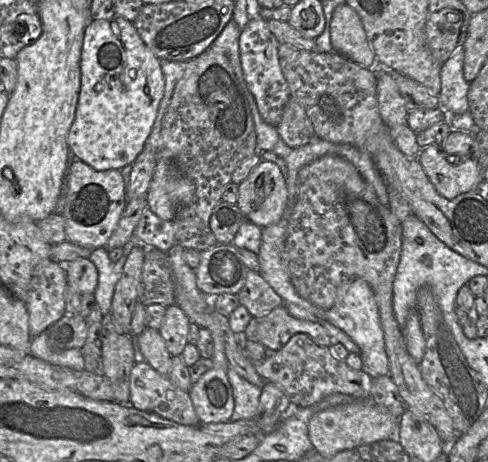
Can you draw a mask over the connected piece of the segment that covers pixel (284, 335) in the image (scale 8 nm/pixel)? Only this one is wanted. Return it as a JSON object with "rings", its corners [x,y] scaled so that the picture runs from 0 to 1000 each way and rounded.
{"rings":[[[582,662],[561,669],[545,684],[516,686],[498,734],[529,740],[545,755],[574,760],[607,723],[627,723],[662,751],[693,742],[684,740],[664,706],[650,697],[609,690],[596,684]]]}

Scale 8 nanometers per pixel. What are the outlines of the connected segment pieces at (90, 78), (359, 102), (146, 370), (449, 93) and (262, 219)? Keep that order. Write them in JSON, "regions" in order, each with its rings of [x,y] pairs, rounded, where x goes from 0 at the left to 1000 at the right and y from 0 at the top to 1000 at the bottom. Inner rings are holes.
{"regions":[[[[250,37],[189,43],[174,61],[164,126],[164,199],[137,310],[152,335],[199,370],[246,368],[270,357],[305,297],[338,171],[326,128],[297,97],[270,48]]],[[[580,93],[572,97],[570,121],[596,210],[625,236],[645,292],[748,325],[764,342],[777,318],[779,279],[791,273],[773,214],[775,147],[748,147],[684,108],[639,113]]],[[[301,784],[279,786],[268,803],[264,877],[373,922],[402,922],[412,916],[387,848],[363,840],[344,816],[326,810]]],[[[941,104],[908,139],[902,152],[904,195],[898,206],[906,229],[930,247],[959,240],[963,180],[951,169],[951,106]]],[[[535,348],[490,400],[486,446],[500,474],[541,494],[580,470],[588,431],[586,385],[574,364]]]]}

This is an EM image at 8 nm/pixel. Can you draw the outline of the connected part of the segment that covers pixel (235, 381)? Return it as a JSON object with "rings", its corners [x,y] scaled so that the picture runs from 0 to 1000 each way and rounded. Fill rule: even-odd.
{"rings":[[[480,799],[467,801],[477,842],[482,881],[471,911],[520,907],[529,896],[537,842],[496,818]]]}

